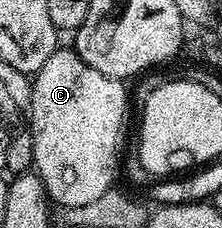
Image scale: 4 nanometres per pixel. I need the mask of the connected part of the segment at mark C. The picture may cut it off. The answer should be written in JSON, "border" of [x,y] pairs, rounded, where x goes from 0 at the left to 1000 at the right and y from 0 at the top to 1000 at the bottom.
{"border":[[[266,211],[212,259],[212,281],[194,281],[194,298],[176,298],[167,325],[144,329],[140,390],[131,399],[131,474],[122,487],[122,566],[131,592],[149,605],[158,632],[158,684],[149,689],[149,746],[185,776],[203,811],[203,842],[221,860],[225,890],[257,886],[288,912],[324,912],[338,904],[387,904],[410,895],[410,877],[446,877],[446,860],[464,860],[464,842],[482,842],[514,811],[509,776],[536,763],[536,675],[527,693],[527,636],[545,623],[545,548],[563,535],[563,377],[568,364],[536,342],[505,342],[464,316],[446,316],[428,298],[410,298],[410,281],[392,281],[356,241],[342,215]]]}

